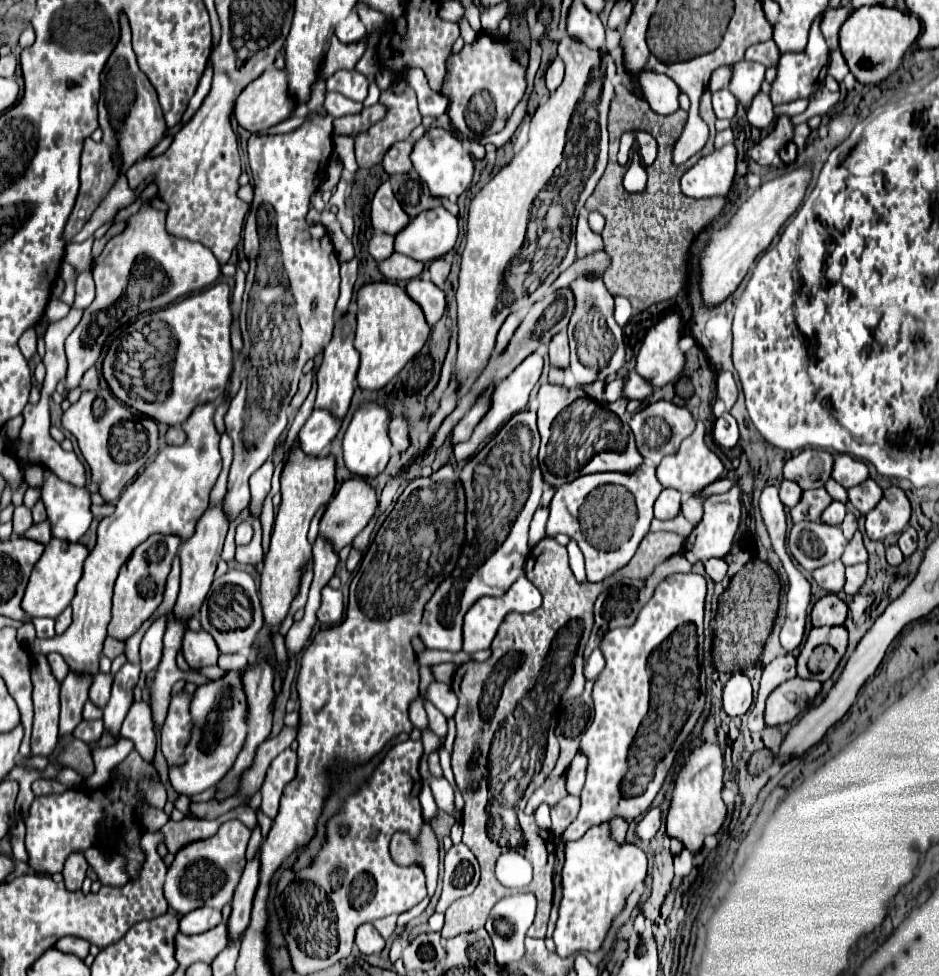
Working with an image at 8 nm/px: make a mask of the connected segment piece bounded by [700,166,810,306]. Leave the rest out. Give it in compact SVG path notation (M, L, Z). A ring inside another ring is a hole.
M804 166L790 174L782 174L774 180L762 184L742 204L742 208L732 216L728 226L722 228L720 232L712 234L712 238L700 258L700 268L702 268L700 288L702 288L704 302L708 306L720 304L738 288L738 284L746 276L750 264L754 262L754 258L770 246L772 238L778 234L782 224L788 220L788 216L794 214L796 208L800 206L808 182L810 182L810 166Z

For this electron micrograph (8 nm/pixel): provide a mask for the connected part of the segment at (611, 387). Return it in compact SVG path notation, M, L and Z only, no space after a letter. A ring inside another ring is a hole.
M618 377L606 384L606 398L608 398L608 402L614 402L614 400L618 400L622 396L623 383L624 378Z

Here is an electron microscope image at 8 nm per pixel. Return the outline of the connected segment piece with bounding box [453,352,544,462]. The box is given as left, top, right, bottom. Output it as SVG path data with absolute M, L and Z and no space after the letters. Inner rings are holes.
M532 352L528 358L524 358L524 362L520 366L516 366L516 370L504 378L496 388L494 388L494 394L492 394L492 406L490 410L486 412L486 416L482 418L482 422L474 428L474 434L470 440L466 442L460 442L453 447L453 455L456 456L456 460L466 460L470 456L474 456L480 448L482 442L486 442L490 438L490 434L494 434L500 426L504 426L516 412L524 410L524 406L528 404L528 396L530 396L530 390L534 388L534 384L538 382L540 374L542 374L542 366L544 366L544 356L538 354L538 352Z

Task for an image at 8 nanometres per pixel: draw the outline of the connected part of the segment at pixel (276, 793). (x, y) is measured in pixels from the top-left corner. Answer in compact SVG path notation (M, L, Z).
M286 748L282 754L278 754L266 774L266 780L262 784L262 812L270 818L278 812L278 802L282 796L282 788L294 778L296 774L296 752L292 748Z

